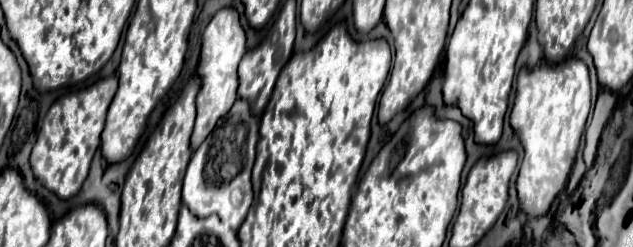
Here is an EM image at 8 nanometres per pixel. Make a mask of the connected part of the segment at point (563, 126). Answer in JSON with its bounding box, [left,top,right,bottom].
[509,57,589,217]

